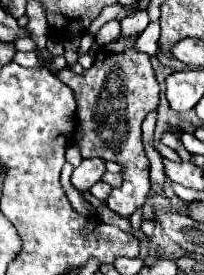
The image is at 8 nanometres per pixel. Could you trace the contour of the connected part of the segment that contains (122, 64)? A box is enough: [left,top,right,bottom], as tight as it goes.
[57,34,159,218]

